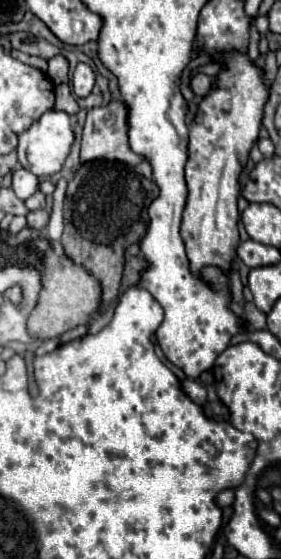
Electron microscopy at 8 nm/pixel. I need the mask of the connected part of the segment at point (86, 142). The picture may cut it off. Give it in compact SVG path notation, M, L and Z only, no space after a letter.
M112 100L108 106L100 106L98 110L88 110L86 132L82 132L82 152L80 152L82 164L92 162L92 160L108 160L108 162L116 160L116 162L122 162L122 164L128 164L128 166L136 166L144 160L142 156L134 154L128 146L126 116L128 116L128 110L126 110L122 100Z

